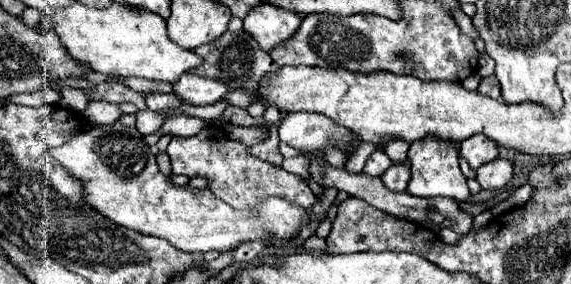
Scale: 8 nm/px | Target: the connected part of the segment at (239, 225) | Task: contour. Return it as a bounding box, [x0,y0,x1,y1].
[49,122,311,252]

